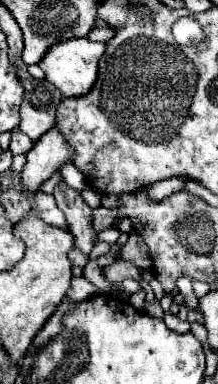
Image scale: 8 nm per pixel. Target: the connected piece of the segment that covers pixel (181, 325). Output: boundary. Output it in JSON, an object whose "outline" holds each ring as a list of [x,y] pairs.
{"outline":[[[167,313],[167,315],[163,317],[163,321],[165,321],[165,325],[167,325],[169,329],[173,329],[173,331],[179,331],[179,333],[189,331],[189,321],[181,321],[177,315]]]}

